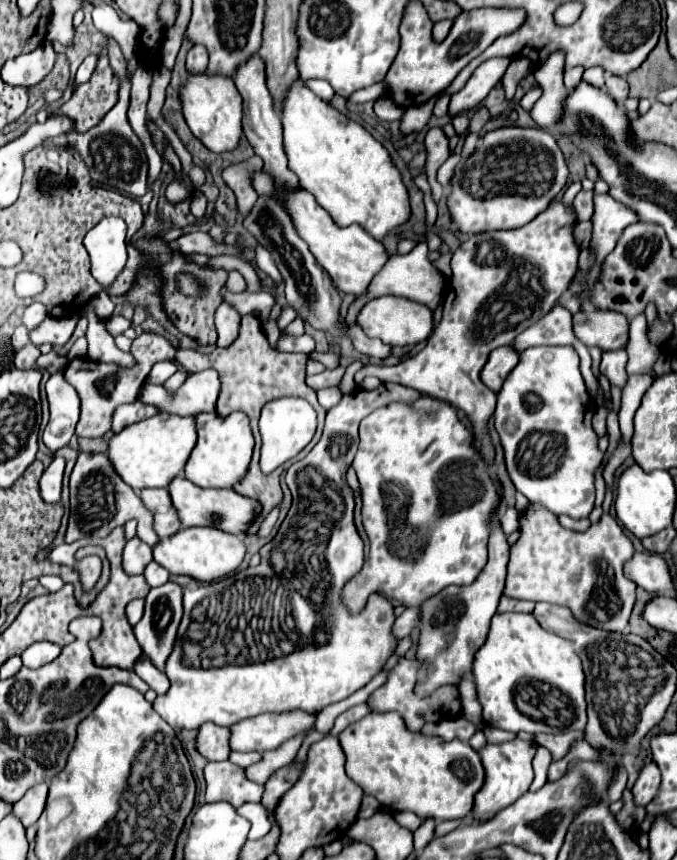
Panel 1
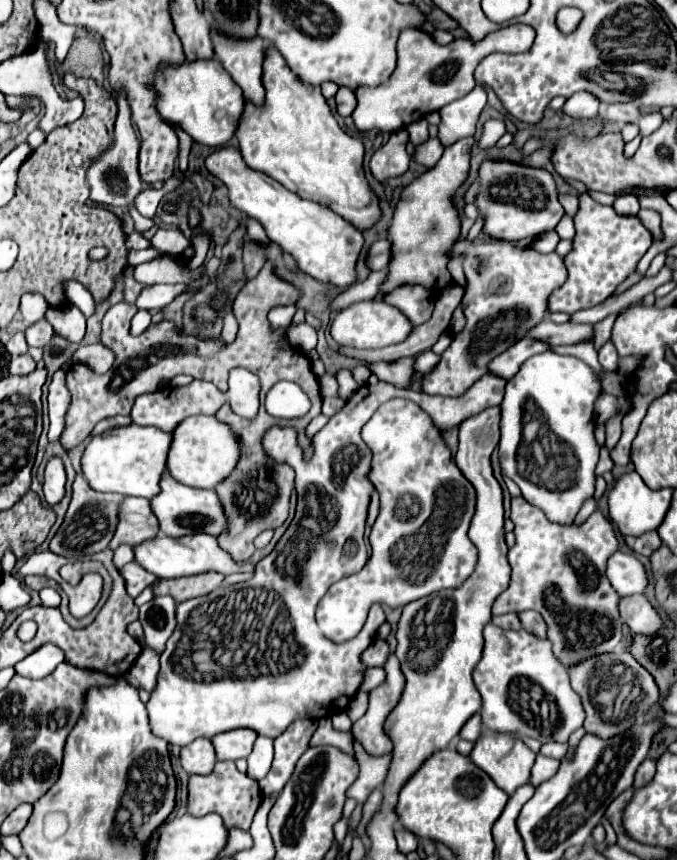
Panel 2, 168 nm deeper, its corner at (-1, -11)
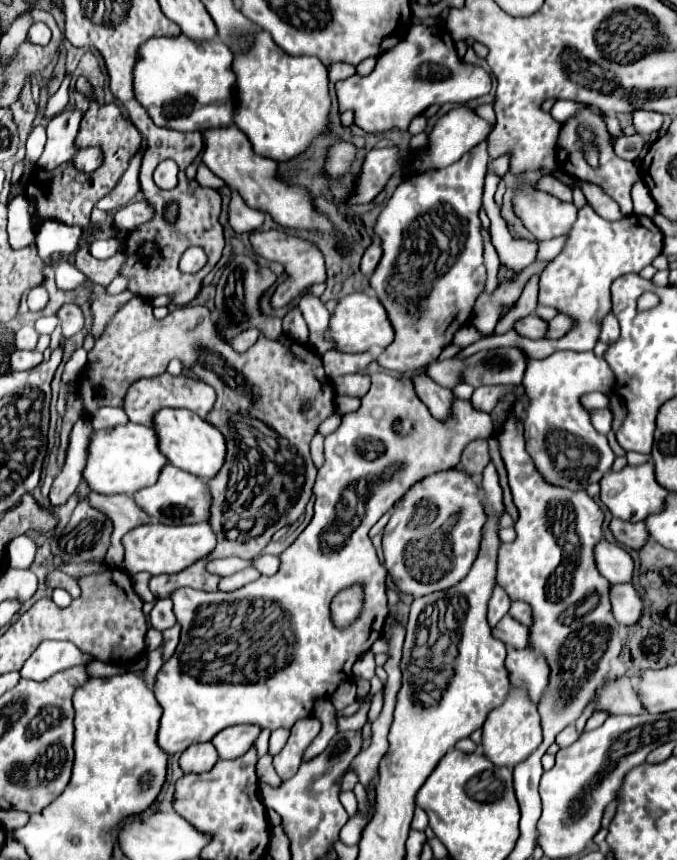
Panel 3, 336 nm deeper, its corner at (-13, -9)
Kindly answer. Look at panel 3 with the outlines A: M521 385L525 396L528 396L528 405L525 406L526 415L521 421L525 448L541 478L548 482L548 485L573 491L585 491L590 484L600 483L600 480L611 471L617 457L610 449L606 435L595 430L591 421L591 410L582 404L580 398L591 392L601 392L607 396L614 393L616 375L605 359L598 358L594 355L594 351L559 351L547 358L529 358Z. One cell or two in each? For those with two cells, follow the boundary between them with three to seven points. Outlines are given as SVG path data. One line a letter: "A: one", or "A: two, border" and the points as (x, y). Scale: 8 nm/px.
A: one

